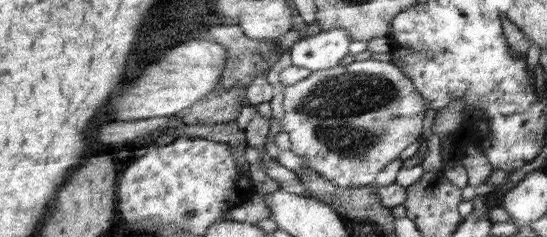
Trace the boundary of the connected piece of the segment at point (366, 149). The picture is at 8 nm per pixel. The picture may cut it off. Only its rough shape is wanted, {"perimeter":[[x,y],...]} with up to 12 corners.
{"perimeter":[[357,60],[286,87],[307,168],[370,187],[421,138],[397,65]]}

